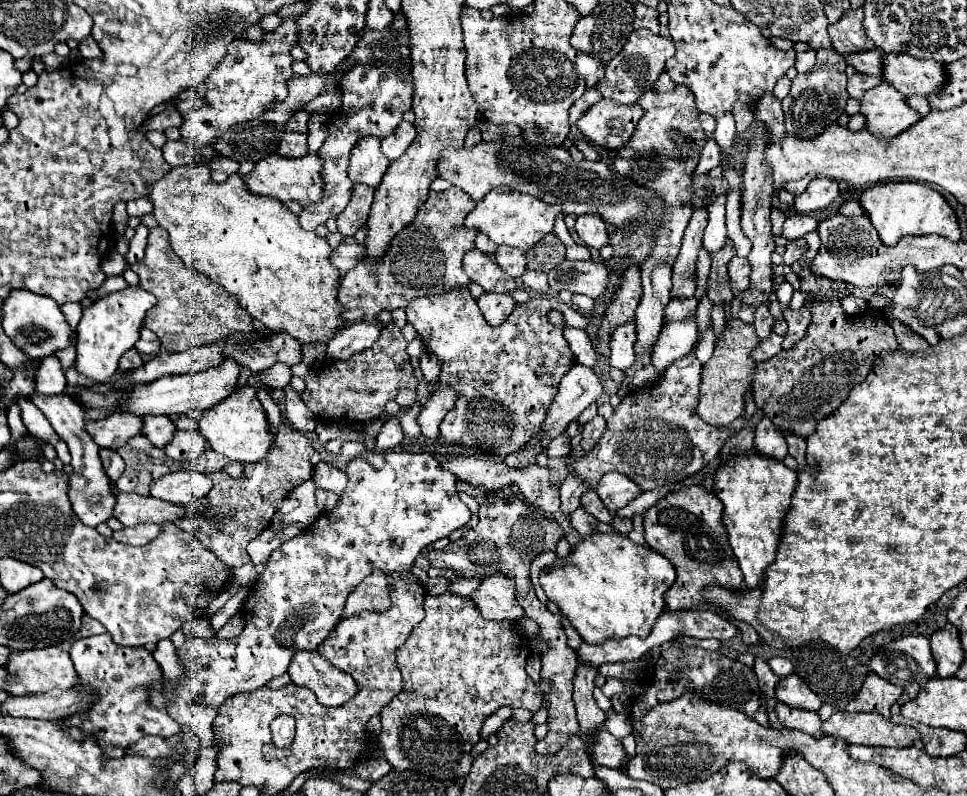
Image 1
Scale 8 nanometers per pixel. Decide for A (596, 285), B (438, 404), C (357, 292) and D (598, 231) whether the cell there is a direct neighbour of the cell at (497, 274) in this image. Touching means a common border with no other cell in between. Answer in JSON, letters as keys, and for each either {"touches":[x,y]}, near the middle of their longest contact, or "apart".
{"A":"apart","B":"apart","C":{"touches":[462,264]},"D":"apart"}

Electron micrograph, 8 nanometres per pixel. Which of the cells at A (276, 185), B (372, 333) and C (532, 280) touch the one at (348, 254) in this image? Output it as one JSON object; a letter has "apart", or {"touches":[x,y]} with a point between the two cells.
{"A":"apart","B":"apart","C":"apart"}

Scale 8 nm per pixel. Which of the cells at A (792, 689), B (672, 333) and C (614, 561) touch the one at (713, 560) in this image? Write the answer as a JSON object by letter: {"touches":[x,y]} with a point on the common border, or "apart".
{"A":"apart","B":"apart","C":{"touches":[674,570]}}

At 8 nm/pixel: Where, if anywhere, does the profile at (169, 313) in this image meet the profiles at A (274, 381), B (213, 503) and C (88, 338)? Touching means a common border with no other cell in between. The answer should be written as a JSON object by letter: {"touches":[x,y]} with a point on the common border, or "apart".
{"A":"apart","B":"apart","C":{"touches":[151,306]}}

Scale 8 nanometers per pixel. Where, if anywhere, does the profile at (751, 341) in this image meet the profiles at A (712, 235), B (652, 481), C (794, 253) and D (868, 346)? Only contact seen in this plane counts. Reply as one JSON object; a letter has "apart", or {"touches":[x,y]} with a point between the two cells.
{"A":"apart","B":{"touches":[698,401]},"C":"apart","D":{"touches":[752,379]}}

